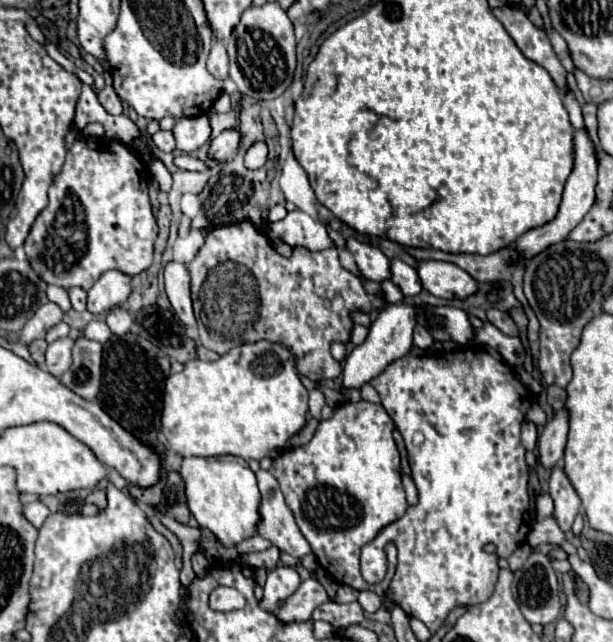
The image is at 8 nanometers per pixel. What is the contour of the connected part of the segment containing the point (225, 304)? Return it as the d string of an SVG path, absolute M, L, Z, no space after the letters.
M249 220L213 228L207 234L205 244L201 246L195 260L189 264L189 274L199 340L205 348L217 354L227 354L231 348L245 342L269 340L285 344L297 358L297 372L315 382L331 380L341 374L341 364L331 356L331 344L349 342L351 330L355 326L351 320L351 312L371 312L371 302L361 278L339 264L335 248L329 248L327 252L307 252L305 248L301 248L301 254L285 258L275 252L269 238L259 232Z

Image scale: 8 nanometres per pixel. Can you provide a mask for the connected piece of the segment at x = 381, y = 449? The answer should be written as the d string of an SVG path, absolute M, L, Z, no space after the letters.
M345 402L339 408L335 408L333 418L321 420L317 426L317 432L311 442L299 448L289 448L281 452L271 466L271 474L277 478L281 492L293 510L295 522L305 536L305 540L311 544L313 554L317 556L319 566L339 584L347 584L355 590L371 590L377 592L379 596L385 594L389 588L389 582L395 574L397 566L397 549L393 543L388 543L385 547L387 556L387 576L381 584L369 586L359 570L359 550L365 542L371 542L381 528L387 524L395 522L403 512L407 510L407 500L405 500L405 490L401 486L401 476L399 476L399 450L393 440L393 420L385 412L381 404L371 404L371 402Z

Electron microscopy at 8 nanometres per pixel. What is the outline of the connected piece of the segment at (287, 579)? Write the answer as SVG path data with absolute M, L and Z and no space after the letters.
M279 566L273 572L267 574L267 582L263 586L263 598L259 600L259 606L267 612L273 612L277 608L277 602L287 600L297 588L301 580L299 574L289 566Z

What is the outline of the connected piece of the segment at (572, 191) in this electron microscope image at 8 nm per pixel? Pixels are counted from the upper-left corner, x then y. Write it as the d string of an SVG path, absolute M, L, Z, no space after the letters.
M585 130L575 132L575 138L573 138L573 158L575 158L573 172L571 172L569 178L567 178L567 184L565 184L565 190L563 190L563 200L561 200L561 206L559 206L557 216L555 216L551 222L547 222L545 226L525 232L525 234L515 242L515 246L519 248L519 252L521 252L523 258L531 258L531 256L543 252L543 248L565 240L567 234L569 234L569 232L583 220L583 216L591 210L591 204L595 202L595 184L597 184L597 154L595 154L595 148L593 148L593 144L591 144L591 140L589 140L589 136L587 136Z

